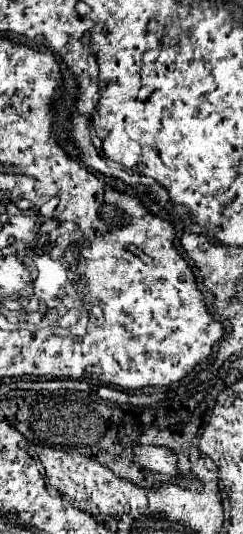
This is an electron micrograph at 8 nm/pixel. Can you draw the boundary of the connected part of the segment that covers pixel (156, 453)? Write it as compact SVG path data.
M134 443L132 447L134 447L134 461L138 461L142 469L154 473L166 473L170 477L180 477L178 457L172 449L160 445L142 445L142 443Z

